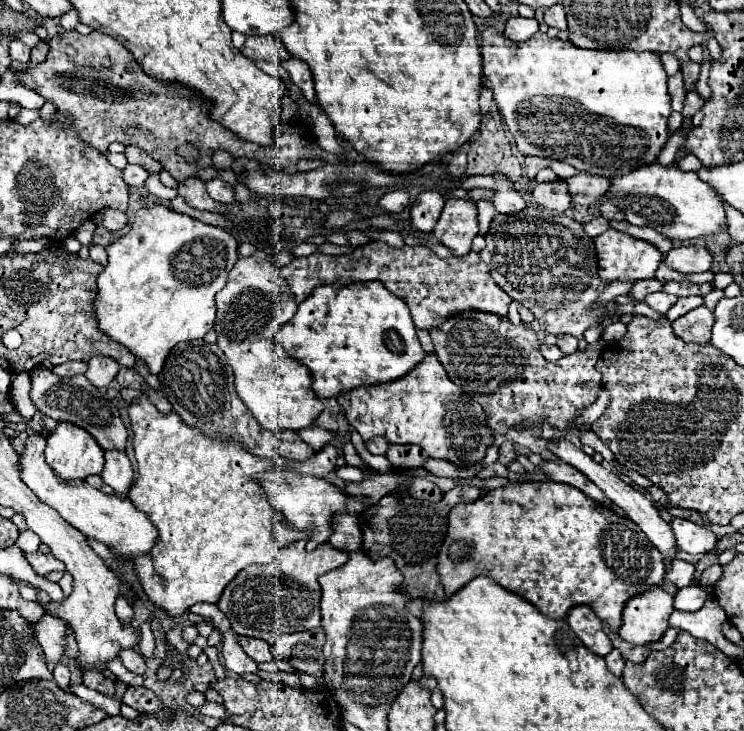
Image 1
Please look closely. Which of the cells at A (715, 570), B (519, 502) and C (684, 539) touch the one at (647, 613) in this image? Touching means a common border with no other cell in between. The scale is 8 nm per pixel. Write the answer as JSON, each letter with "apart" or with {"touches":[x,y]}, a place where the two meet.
{"A":"apart","B":{"touches":[634,596]},"C":"apart"}

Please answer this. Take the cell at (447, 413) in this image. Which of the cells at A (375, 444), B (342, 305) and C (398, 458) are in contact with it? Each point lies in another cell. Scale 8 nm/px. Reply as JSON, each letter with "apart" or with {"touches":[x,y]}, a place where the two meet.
{"A":{"touches":[381,436]},"B":{"touches":[384,382]},"C":{"touches":[415,444]}}

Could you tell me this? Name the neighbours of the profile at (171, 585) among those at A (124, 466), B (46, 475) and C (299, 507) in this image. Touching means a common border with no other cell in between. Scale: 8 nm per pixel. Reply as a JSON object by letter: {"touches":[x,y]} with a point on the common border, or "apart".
{"A":{"touches":[132,484]},"B":{"touches":[151,522]},"C":{"touches":[285,470]}}

